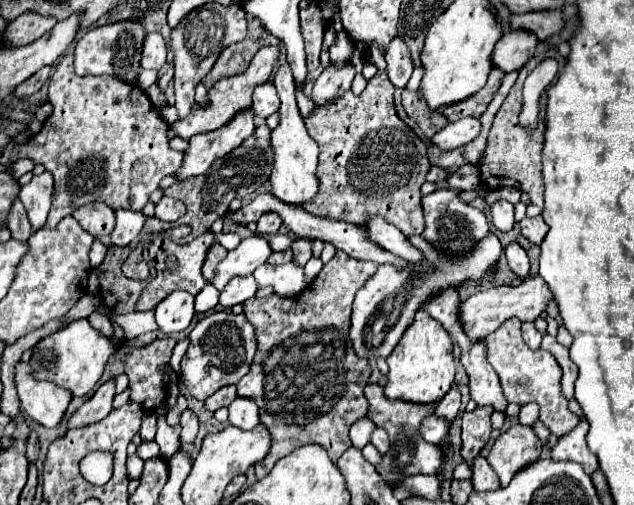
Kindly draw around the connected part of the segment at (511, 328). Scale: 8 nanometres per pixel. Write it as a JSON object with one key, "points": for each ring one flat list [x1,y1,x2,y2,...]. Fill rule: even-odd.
{"points":[[517,318,507,320,495,332,487,336,487,360,499,374,503,394,507,402,527,404,537,402,541,406,541,422,549,426,555,436,563,436,579,424,579,416,567,408,567,398,561,392,561,370,551,352,529,350,521,338,521,322]]}

